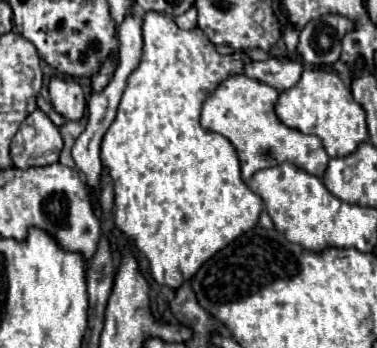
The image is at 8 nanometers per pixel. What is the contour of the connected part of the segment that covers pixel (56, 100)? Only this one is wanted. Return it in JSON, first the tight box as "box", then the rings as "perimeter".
{"box":[48,76,86,120],"perimeter":[[[54,76],[48,84],[48,92],[52,106],[58,114],[62,114],[68,120],[78,120],[84,116],[86,100],[78,82],[66,82],[64,78]]]}

